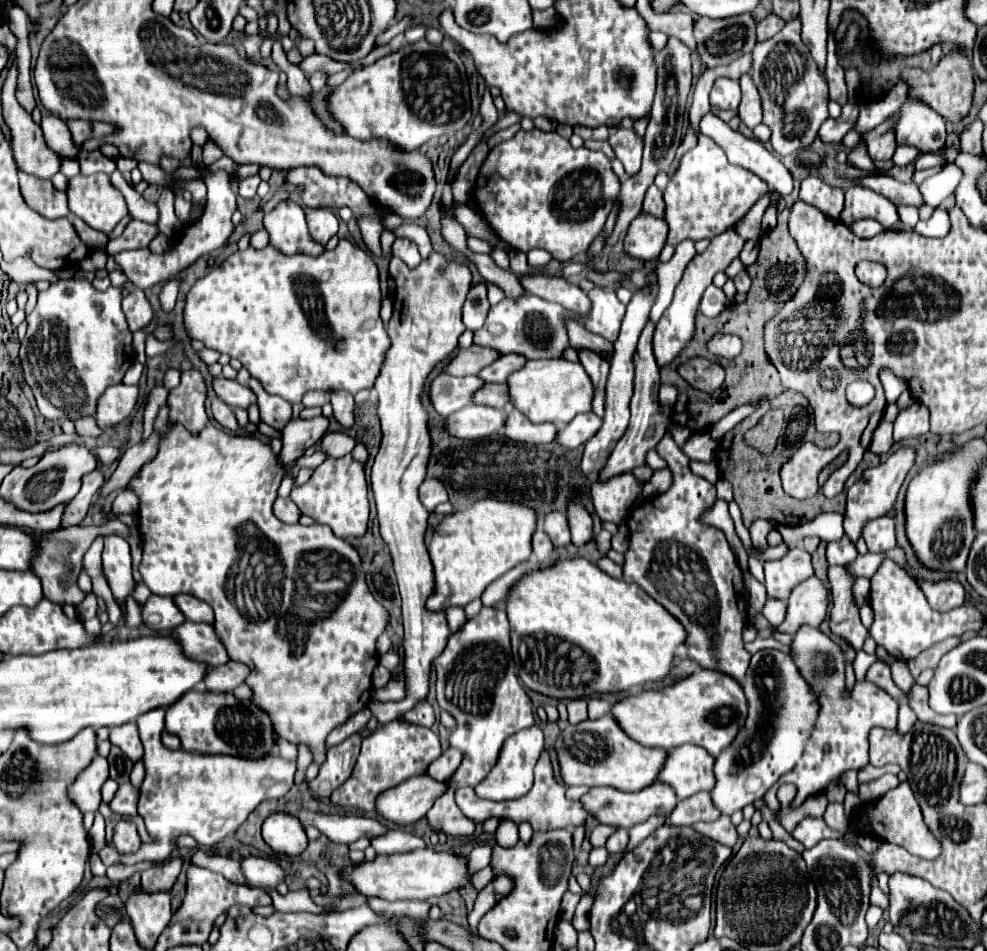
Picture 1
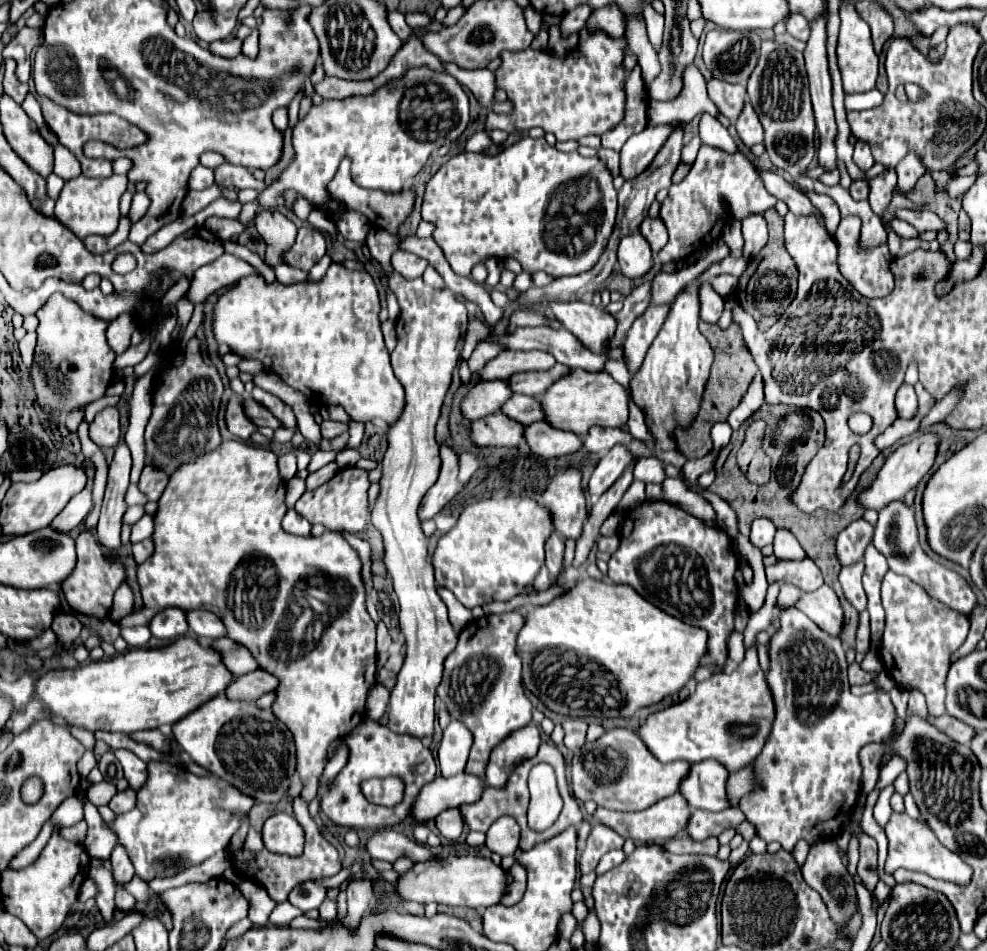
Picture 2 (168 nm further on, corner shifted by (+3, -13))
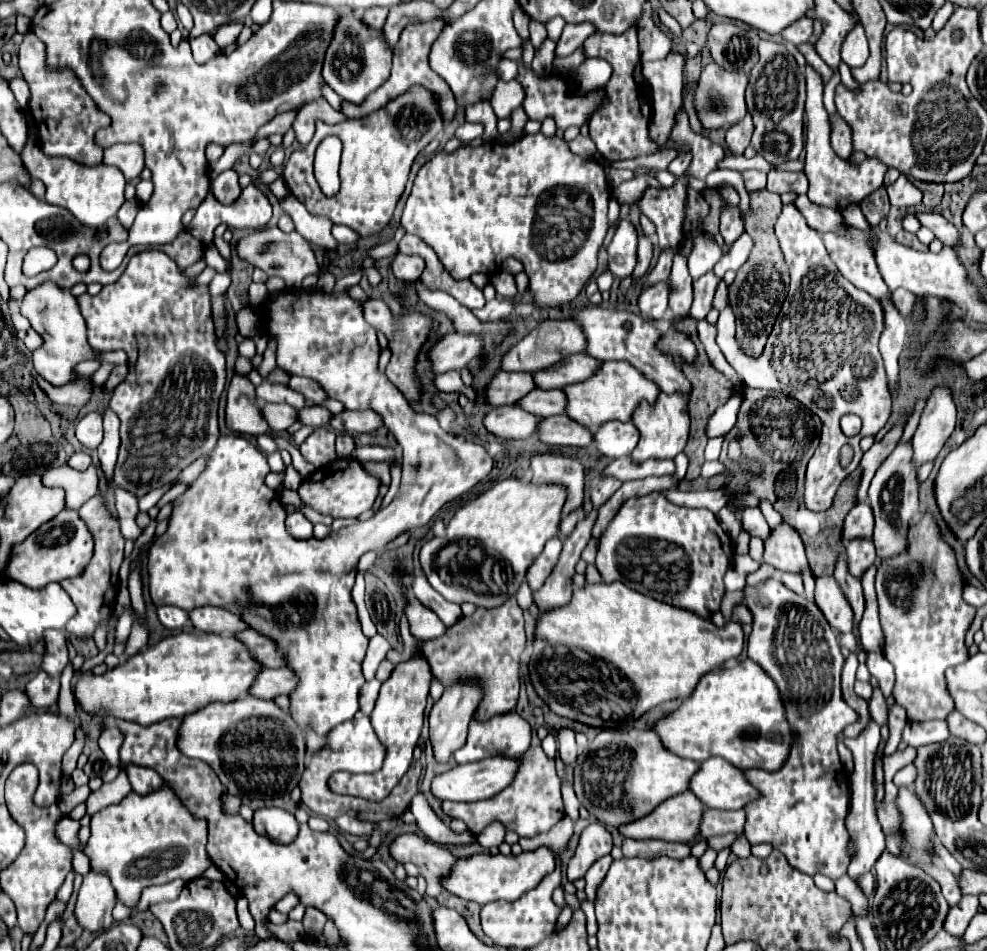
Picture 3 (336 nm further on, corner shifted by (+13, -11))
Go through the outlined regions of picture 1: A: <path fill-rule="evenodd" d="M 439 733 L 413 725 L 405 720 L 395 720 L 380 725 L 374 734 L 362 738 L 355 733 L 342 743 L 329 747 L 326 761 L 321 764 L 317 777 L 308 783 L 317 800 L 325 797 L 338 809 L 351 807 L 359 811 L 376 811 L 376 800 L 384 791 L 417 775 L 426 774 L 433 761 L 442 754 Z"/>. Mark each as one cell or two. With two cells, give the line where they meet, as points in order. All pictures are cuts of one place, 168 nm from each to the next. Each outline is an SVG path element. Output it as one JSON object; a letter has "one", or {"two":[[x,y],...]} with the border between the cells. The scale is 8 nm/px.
{"A":{"two":[[362,738],[358,755],[350,774],[328,799]]}}

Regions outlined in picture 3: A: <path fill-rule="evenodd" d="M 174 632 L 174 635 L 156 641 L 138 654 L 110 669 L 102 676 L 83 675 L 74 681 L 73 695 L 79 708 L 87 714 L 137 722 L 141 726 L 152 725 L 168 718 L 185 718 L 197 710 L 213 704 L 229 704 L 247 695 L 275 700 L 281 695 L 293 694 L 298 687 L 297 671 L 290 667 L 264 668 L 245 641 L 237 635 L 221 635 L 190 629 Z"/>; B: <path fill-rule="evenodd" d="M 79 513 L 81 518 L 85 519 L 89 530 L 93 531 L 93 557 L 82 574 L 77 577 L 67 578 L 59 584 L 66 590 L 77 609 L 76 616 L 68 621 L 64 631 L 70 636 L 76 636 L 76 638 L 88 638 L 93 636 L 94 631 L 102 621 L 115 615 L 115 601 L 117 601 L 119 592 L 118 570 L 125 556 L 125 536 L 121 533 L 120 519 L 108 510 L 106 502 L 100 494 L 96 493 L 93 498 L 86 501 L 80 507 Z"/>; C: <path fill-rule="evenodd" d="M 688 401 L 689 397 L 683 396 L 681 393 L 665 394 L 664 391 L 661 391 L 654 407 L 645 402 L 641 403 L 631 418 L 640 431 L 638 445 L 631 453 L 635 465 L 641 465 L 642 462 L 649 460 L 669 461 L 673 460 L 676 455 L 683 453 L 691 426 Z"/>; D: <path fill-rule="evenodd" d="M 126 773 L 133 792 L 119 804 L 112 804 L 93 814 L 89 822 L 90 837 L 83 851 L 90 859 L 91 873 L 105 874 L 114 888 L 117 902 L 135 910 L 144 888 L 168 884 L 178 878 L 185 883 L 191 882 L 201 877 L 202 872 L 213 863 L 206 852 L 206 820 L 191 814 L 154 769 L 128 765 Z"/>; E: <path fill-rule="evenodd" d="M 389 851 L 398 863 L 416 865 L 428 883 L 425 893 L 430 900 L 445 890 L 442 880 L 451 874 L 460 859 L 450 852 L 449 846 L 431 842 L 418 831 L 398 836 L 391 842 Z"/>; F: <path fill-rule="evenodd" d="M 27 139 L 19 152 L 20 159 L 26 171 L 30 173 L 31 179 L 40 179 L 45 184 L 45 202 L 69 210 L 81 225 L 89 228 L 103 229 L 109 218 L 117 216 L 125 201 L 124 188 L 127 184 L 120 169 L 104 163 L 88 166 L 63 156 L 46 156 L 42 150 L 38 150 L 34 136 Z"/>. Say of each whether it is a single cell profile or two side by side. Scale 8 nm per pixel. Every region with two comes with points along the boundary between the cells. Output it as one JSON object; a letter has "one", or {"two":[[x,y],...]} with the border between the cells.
{"A":{"two":[[263,667],[248,691],[249,694]]},"B":"one","C":"one","D":{"two":[[164,783],[160,788],[149,793],[140,794],[136,791],[133,792]]},"E":"one","F":"one"}

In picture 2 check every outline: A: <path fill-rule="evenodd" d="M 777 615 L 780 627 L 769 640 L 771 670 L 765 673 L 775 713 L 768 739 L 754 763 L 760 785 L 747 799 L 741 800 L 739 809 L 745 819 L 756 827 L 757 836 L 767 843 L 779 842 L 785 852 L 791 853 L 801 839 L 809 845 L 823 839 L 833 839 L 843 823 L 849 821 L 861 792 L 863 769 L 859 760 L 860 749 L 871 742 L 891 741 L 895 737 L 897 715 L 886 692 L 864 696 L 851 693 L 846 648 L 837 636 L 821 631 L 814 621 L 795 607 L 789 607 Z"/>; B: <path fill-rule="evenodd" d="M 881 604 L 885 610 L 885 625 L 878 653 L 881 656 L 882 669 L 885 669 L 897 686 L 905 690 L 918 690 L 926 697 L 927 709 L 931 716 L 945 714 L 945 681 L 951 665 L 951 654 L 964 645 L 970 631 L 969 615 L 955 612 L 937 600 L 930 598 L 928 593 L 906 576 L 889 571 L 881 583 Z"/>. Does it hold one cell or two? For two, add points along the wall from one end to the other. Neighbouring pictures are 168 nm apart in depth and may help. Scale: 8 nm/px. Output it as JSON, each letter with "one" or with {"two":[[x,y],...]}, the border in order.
{"A":"one","B":"one"}

